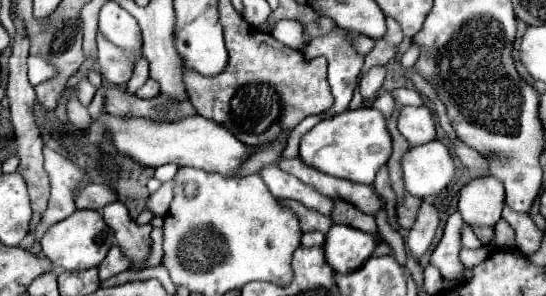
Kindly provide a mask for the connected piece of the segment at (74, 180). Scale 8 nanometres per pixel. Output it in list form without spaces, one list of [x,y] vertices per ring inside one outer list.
[[[44,146],[44,170],[50,176],[52,196],[50,196],[48,210],[42,214],[42,220],[36,226],[34,242],[40,242],[44,232],[52,224],[68,218],[76,210],[74,192],[84,180],[84,170],[80,166],[76,166],[68,156],[50,150],[48,146]]]

